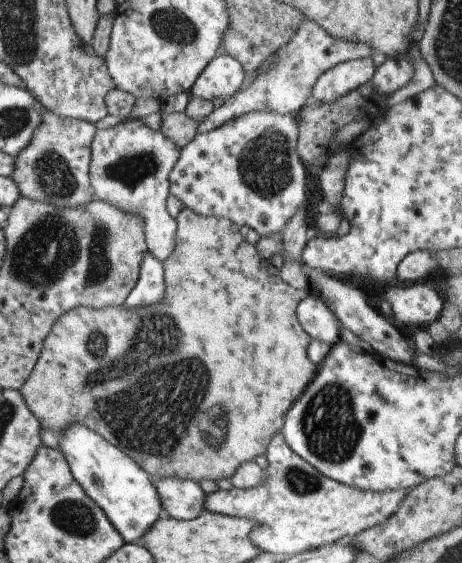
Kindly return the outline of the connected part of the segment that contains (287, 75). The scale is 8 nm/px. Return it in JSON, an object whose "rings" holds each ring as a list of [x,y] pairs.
{"rings":[[[305,21],[299,26],[291,40],[276,53],[269,55],[254,71],[252,78],[246,80],[238,92],[225,98],[224,104],[212,111],[200,124],[198,133],[208,132],[217,126],[254,111],[274,111],[277,113],[295,113],[311,98],[316,81],[328,69],[348,61],[371,58],[373,46],[362,41],[348,41],[328,34],[315,22]]]}

